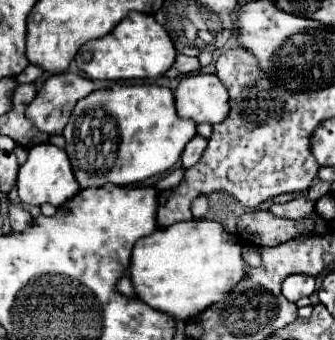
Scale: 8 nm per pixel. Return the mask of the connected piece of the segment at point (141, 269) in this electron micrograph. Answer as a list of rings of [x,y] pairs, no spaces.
[[[213,220],[177,222],[165,230],[139,238],[131,256],[131,280],[137,298],[175,320],[189,320],[227,294],[245,278],[247,262],[237,234]]]

